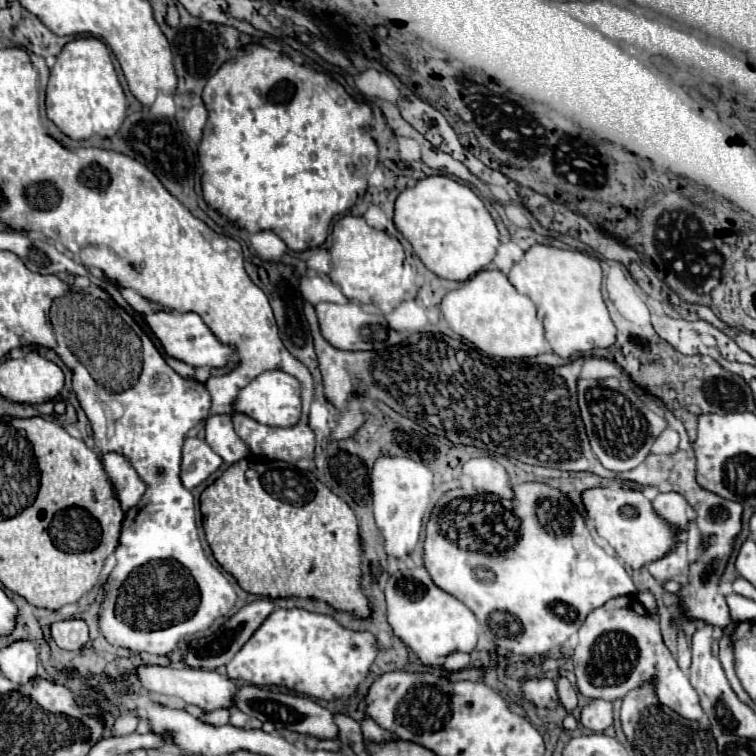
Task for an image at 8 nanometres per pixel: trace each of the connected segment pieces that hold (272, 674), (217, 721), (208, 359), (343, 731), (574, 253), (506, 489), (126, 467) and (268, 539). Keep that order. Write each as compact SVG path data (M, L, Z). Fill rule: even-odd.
M277 608L227 664L227 676L253 686L283 686L309 698L337 700L355 694L375 656L375 636L369 632L347 630L331 616L301 608Z
M227 708L213 710L213 712L205 714L205 716L203 716L203 720L205 720L205 722L209 722L209 724L213 724L213 726L223 726L223 724L227 724L227 722L229 722L229 710L227 710Z
M155 312L145 316L149 328L153 330L153 334L159 338L159 342L163 344L165 352L177 360L183 360L191 366L205 366L205 368L223 368L227 366L229 358L237 352L235 346L231 344L223 344L217 340L217 336L209 330L209 326L193 312L189 314L181 314L181 312Z
M335 714L333 718L335 718L335 724L339 728L339 740L343 744L349 744L355 754L363 752L365 746L363 746L363 734L361 734L359 722L349 718L349 716L345 716L345 714Z
M535 244L507 276L511 284L521 294L529 296L541 312L545 338L557 356L569 358L577 352L609 348L615 344L617 328L601 296L601 264L597 258L579 250Z
M489 456L471 458L463 466L463 472L473 476L473 482L475 482L477 490L493 492L493 494L499 494L501 498L513 498L509 476L507 476L505 468L497 460L491 460Z
M111 452L111 454L103 454L101 458L103 458L105 470L115 486L121 508L127 512L145 494L145 482L139 478L139 474L133 470L133 466L129 464L129 460L125 456Z
M239 460L201 494L201 512L205 536L215 560L245 592L269 598L317 598L357 618L371 616L371 600L361 592L363 550L357 518L349 504L319 482L313 472L299 470L289 462ZM247 470L255 470L255 478L245 478Z

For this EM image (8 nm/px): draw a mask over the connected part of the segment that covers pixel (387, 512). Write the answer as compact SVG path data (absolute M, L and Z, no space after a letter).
M381 456L375 460L371 470L371 502L375 522L385 536L389 556L403 558L415 548L423 526L423 514L431 498L431 490L433 474L421 462L403 456Z

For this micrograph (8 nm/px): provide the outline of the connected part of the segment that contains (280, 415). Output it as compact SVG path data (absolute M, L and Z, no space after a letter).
M269 370L257 376L245 390L241 390L237 398L237 412L249 414L253 420L267 424L267 426L293 426L301 418L301 398L299 398L299 382L291 374L281 370Z

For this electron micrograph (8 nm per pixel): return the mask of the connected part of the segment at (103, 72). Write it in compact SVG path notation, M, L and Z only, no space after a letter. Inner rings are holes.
M97 38L71 40L57 56L47 84L47 118L73 140L87 140L93 134L111 138L125 120L127 98L119 84L107 46Z

